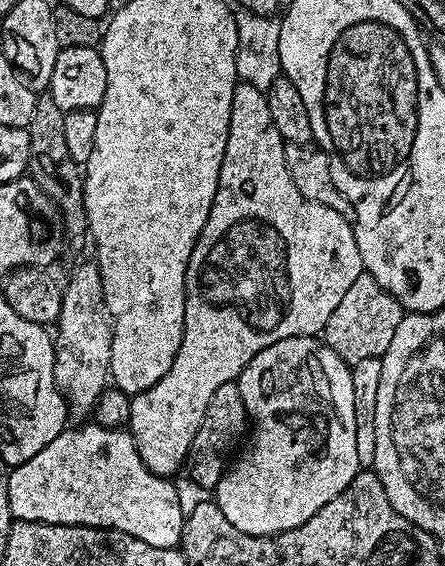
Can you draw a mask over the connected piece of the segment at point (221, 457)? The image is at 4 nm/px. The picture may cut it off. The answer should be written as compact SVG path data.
M236 382L223 384L223 388L217 389L215 396L211 396L211 404L207 404L207 413L203 415L203 424L199 424L199 432L195 432L195 440L191 440L187 459L188 481L202 491L212 491L216 488L230 461L229 453L240 444L244 434L246 437L249 425L249 414L245 410L243 396L239 396Z

